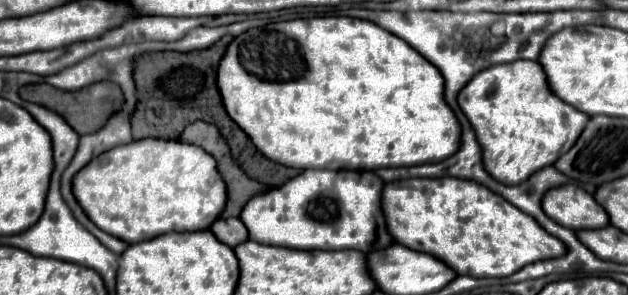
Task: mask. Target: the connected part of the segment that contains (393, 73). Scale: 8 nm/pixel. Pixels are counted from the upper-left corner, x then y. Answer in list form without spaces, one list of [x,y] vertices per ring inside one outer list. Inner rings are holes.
[[[328,16],[328,18],[298,18],[286,22],[270,22],[260,28],[250,28],[236,36],[218,66],[218,90],[222,94],[224,108],[228,116],[250,136],[252,144],[272,162],[290,168],[328,168],[328,170],[376,170],[386,166],[416,166],[426,162],[442,162],[460,148],[460,124],[444,102],[444,80],[442,74],[424,56],[420,56],[412,46],[392,36],[374,22],[348,18],[348,16]]]

